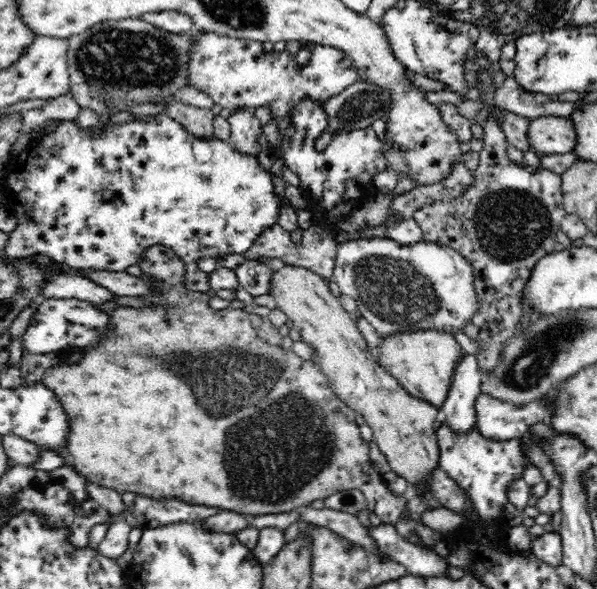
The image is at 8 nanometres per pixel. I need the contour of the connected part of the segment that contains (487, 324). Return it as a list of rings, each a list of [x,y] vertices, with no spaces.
[[[485,70],[477,72],[475,86],[478,88],[478,100],[483,103],[485,124],[483,125],[482,141],[484,145],[479,151],[479,166],[472,172],[474,181],[464,190],[464,193],[452,201],[437,201],[432,205],[420,208],[413,214],[413,220],[423,231],[423,241],[443,244],[445,247],[461,253],[472,264],[475,272],[475,291],[477,291],[480,309],[462,330],[471,340],[481,345],[477,354],[478,365],[491,370],[501,359],[505,340],[513,336],[513,330],[525,312],[525,290],[533,267],[555,252],[556,233],[560,232],[560,223],[566,216],[564,209],[561,177],[550,170],[518,165],[507,157],[509,146],[506,134],[502,129],[502,110],[494,103],[497,88],[493,83],[493,75]]]

